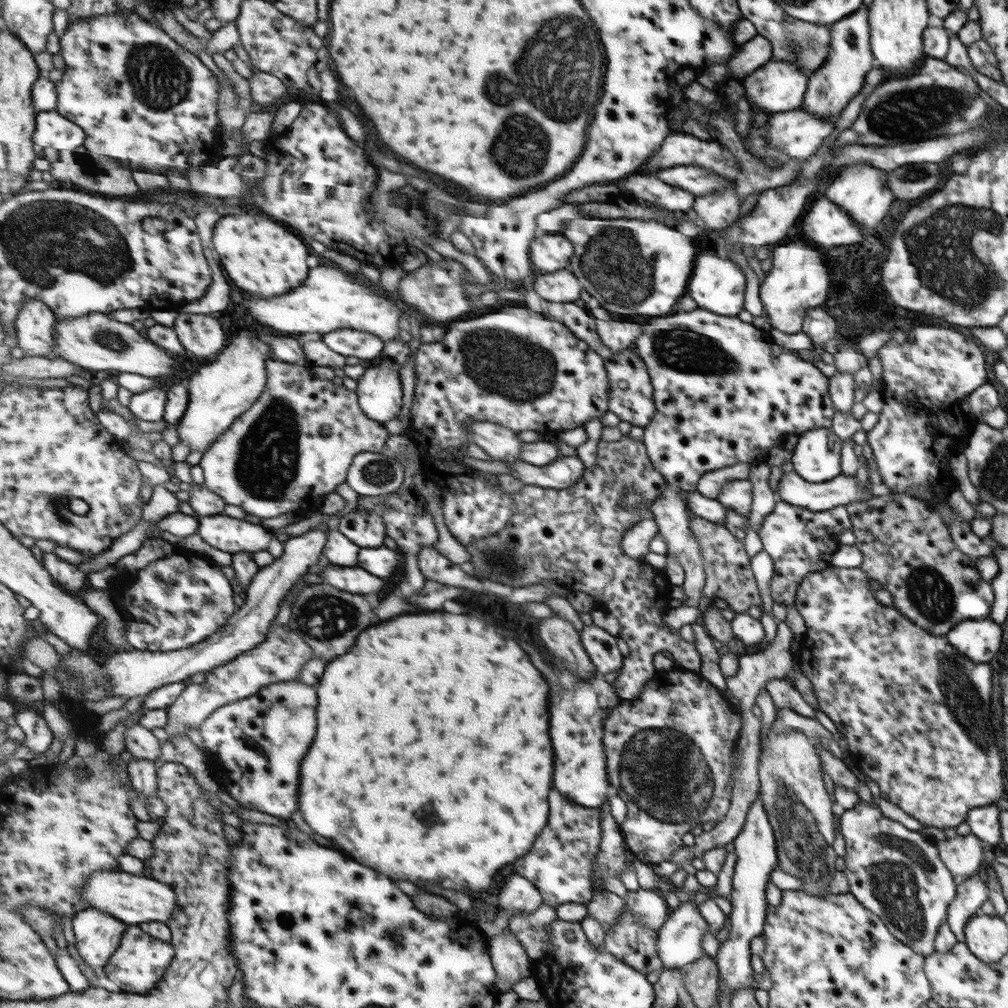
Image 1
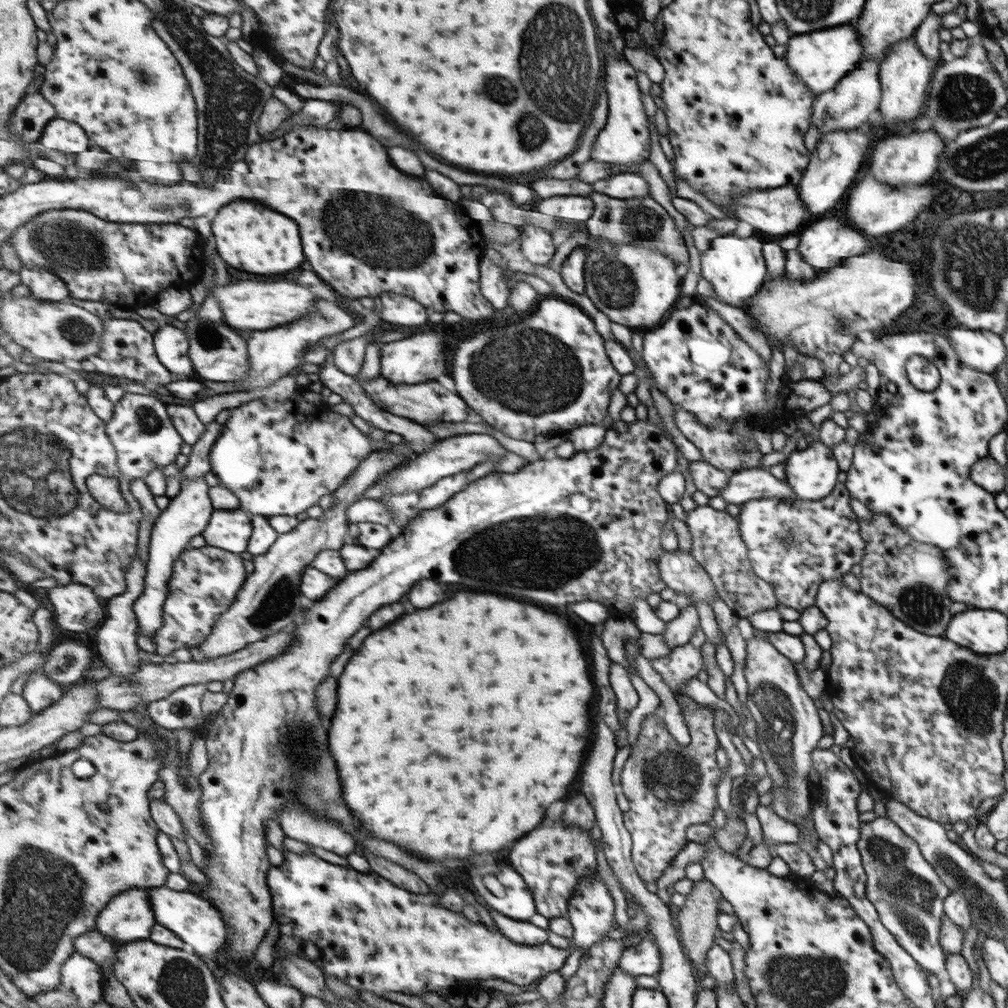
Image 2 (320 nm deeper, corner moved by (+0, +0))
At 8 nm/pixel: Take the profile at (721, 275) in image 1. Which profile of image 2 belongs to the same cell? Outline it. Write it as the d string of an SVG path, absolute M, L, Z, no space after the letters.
M717 235L708 242L708 249L701 251L701 278L709 282L717 296L735 308L744 308L746 300L753 298L766 280L767 264L762 252L763 242L748 236Z

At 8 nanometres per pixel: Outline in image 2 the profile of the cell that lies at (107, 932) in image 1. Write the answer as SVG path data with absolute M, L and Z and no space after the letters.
M133 887L108 902L98 919L99 932L121 945L149 939L158 923L149 887Z

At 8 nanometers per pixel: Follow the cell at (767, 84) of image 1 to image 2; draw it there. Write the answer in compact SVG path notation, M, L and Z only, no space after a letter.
M842 24L835 28L791 36L786 49L785 60L791 72L816 97L836 87L842 78L856 68L862 56L860 36L854 30L854 24Z

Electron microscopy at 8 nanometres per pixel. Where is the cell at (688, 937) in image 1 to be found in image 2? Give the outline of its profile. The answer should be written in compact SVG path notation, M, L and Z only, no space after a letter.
M644 931L637 946L628 947L618 962L618 967L633 976L654 976L660 969L660 956L650 932Z

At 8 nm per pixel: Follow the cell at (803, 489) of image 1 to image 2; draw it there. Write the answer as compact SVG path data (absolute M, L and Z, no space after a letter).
M747 468L729 475L727 484L718 492L726 504L742 505L748 500L769 497L797 499L786 481L775 479L765 468Z

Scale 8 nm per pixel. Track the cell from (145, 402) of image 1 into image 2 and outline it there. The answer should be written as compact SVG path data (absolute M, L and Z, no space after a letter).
M124 393L115 404L113 418L106 423L109 438L116 445L120 474L129 481L147 478L153 470L165 468L181 454L184 438L168 413L169 404L155 395Z

